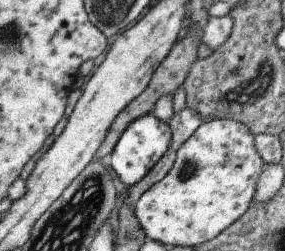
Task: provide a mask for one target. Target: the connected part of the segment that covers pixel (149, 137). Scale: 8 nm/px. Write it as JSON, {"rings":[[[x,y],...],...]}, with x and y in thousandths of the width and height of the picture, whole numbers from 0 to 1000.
{"rings":[[[505,454],[498,466],[456,486],[442,514],[428,518],[411,574],[400,578],[386,614],[382,657],[396,689],[407,689],[414,713],[442,745],[491,721],[568,618],[593,590],[600,558],[600,522],[586,486],[568,486],[526,454]]]}

